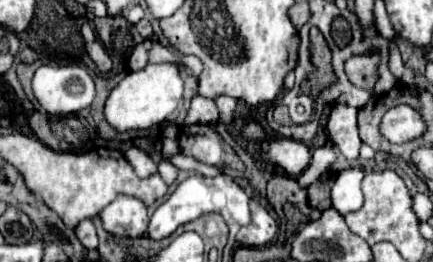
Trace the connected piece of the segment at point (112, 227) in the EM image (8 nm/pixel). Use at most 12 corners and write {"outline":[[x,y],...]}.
{"outline":[[120,195],[102,213],[112,237],[142,237],[148,213],[140,199]]}

